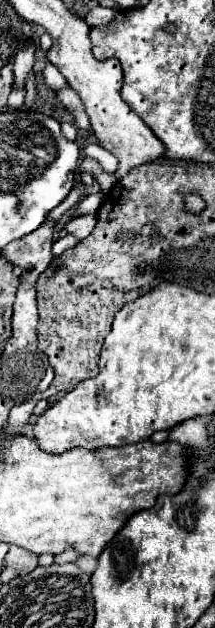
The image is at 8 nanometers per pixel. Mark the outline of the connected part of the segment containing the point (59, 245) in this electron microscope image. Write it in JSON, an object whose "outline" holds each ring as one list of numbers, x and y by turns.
{"outline":[[65,235,65,237,59,237,55,243,53,243,53,255,61,255,65,249,71,249,79,243,79,239,75,239,73,235]]}

